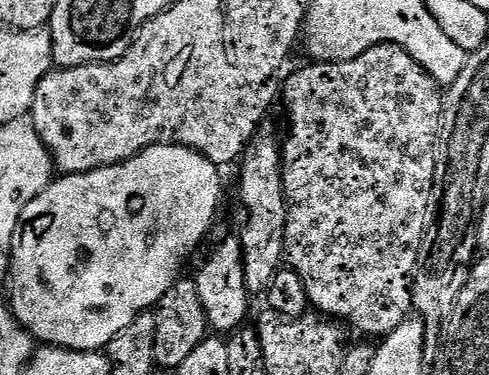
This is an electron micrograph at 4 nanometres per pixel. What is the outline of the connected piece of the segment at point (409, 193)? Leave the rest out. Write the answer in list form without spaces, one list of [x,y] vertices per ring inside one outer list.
[[[391,44],[370,48],[366,52],[362,52],[362,56],[358,56],[354,60],[346,60],[345,62],[316,62],[315,64],[308,65],[312,66],[304,66],[301,70],[294,71],[284,82],[284,106],[288,109],[288,139],[284,138],[282,142],[283,166],[281,168],[281,176],[284,184],[284,200],[288,211],[288,219],[284,224],[283,257],[286,259],[290,269],[302,280],[302,284],[306,288],[306,296],[309,303],[315,309],[317,306],[321,310],[317,310],[321,315],[327,316],[332,320],[339,320],[341,323],[349,322],[358,333],[369,334],[367,337],[372,340],[380,340],[383,339],[384,335],[394,332],[394,328],[398,328],[398,324],[402,324],[405,318],[409,317],[412,310],[412,276],[416,272],[418,252],[422,248],[422,240],[428,227],[428,219],[432,216],[432,194],[436,191],[436,147],[440,136],[440,120],[444,112],[442,90],[437,82],[401,46]]]

